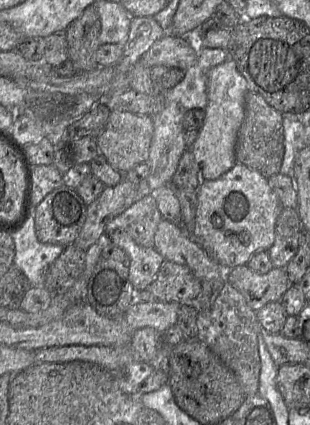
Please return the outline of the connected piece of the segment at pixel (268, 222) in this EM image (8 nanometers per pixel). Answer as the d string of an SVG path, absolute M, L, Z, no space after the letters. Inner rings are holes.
M236 162L233 168L215 180L204 180L198 192L194 240L225 270L246 265L257 252L268 251L275 240L275 225L282 205L268 183L268 178L248 166Z

